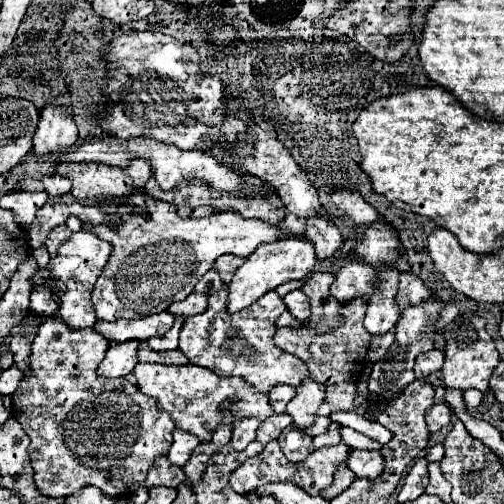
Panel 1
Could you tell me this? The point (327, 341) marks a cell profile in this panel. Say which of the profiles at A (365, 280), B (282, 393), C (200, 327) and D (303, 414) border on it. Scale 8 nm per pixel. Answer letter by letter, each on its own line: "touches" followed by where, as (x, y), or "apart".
A: touches (355, 298)
B: apart
C: touches (289, 352)
D: touches (323, 391)

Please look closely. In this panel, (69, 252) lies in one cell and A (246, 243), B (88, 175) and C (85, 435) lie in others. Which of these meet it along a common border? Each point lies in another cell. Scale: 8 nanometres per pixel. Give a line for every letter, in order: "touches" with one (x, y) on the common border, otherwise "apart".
A: touches (102, 269)
B: apart
C: touches (68, 325)

